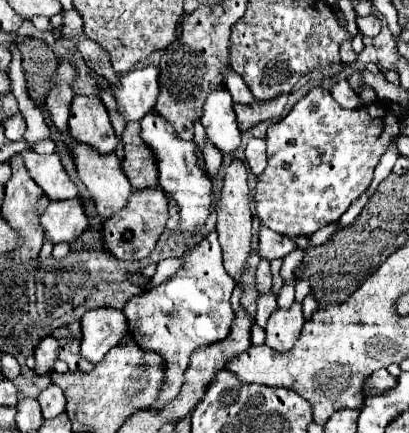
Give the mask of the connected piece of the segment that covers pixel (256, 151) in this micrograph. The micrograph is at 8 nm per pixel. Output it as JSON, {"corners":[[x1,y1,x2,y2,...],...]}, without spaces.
{"corners":[[249,139,245,147,245,157,247,165,253,171,253,175,261,175,267,167,267,155,265,155,265,141,263,139]]}

